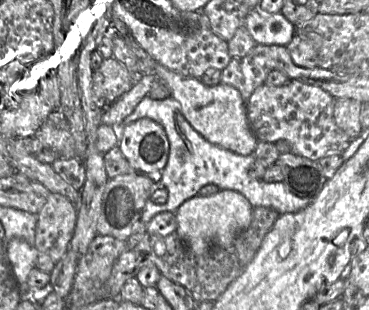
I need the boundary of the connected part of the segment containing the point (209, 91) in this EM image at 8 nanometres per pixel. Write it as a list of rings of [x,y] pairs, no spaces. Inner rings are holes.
[[[157,62],[154,73],[167,84],[186,120],[207,141],[240,155],[254,152],[258,139],[250,128],[245,102],[235,87],[222,82],[208,86],[199,78],[183,76]]]

